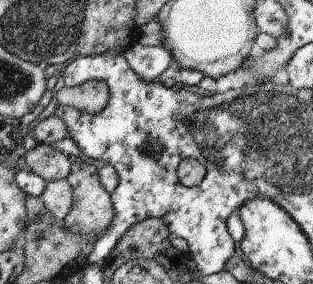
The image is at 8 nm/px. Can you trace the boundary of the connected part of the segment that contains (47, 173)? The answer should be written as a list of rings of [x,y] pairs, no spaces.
[[[37,143],[26,152],[25,163],[30,172],[38,174],[46,182],[52,182],[66,179],[73,162],[60,150],[54,150],[51,145]]]

